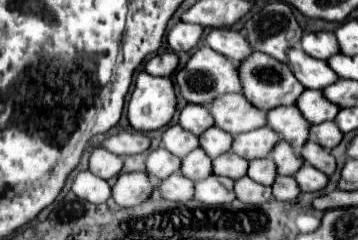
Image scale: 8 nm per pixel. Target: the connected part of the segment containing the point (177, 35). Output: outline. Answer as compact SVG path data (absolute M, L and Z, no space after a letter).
M176 22L170 32L166 34L166 40L170 44L170 48L174 52L180 52L180 50L190 50L194 48L200 38L204 34L204 28L198 26L198 24L188 24L188 22Z

